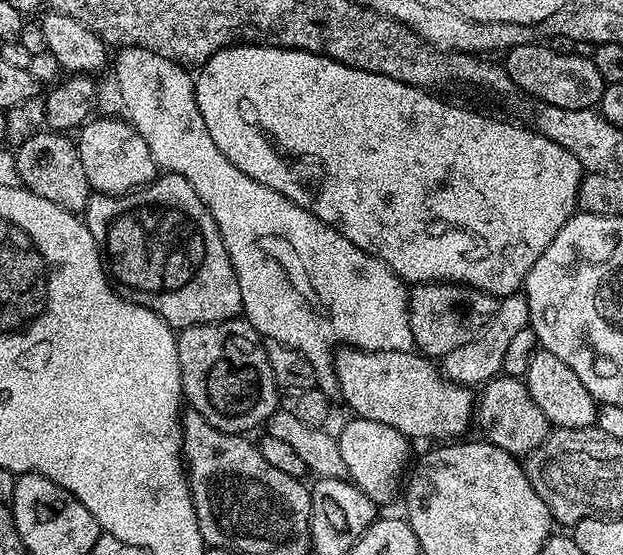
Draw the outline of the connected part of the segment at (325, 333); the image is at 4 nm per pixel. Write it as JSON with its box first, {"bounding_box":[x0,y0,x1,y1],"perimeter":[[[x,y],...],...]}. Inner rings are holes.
{"bounding_box":[113,48,415,378],"perimeter":[[[144,48],[118,49],[113,56],[113,68],[114,64],[115,84],[119,87],[119,96],[123,99],[124,110],[127,111],[125,113],[126,119],[139,131],[141,138],[145,138],[145,146],[149,146],[149,154],[153,154],[156,165],[164,173],[172,172],[185,177],[189,186],[193,186],[193,190],[197,190],[197,198],[201,198],[201,202],[205,202],[209,214],[213,214],[221,238],[225,242],[225,250],[233,262],[233,270],[237,274],[237,286],[241,286],[242,315],[259,331],[260,336],[268,340],[285,342],[285,346],[293,346],[293,350],[305,354],[305,358],[309,358],[309,366],[313,366],[315,375],[319,378],[332,375],[333,357],[340,346],[358,348],[361,352],[388,352],[389,350],[410,352],[415,348],[413,330],[409,330],[408,285],[400,280],[399,275],[388,264],[383,263],[379,257],[370,256],[357,246],[353,246],[353,242],[349,242],[349,238],[345,238],[331,225],[321,222],[309,210],[297,206],[277,190],[241,174],[241,170],[237,170],[237,166],[233,166],[233,162],[229,162],[229,158],[225,158],[225,154],[221,154],[221,150],[217,150],[217,142],[213,142],[213,137],[209,135],[209,126],[205,126],[205,118],[201,118],[201,110],[195,101],[195,81],[192,73],[187,73],[190,71],[184,65],[173,62],[169,58],[161,58],[161,54],[153,54],[153,50],[145,50]]]}

